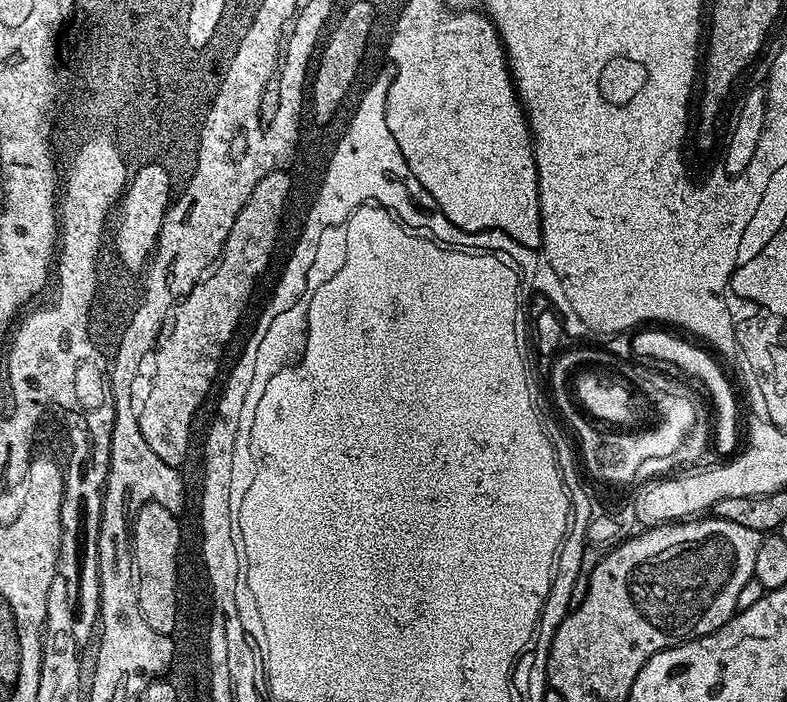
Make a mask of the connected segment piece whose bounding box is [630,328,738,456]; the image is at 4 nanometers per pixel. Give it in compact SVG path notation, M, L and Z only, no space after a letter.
M664 328L653 329L638 332L633 336L630 342L633 354L642 360L656 362L655 365L661 371L669 373L689 391L697 391L696 388L700 387L708 391L716 414L716 430L713 429L712 432L712 446L715 446L720 454L733 455L737 451L738 442L738 408L734 392L723 370L704 349L678 337L681 335Z

